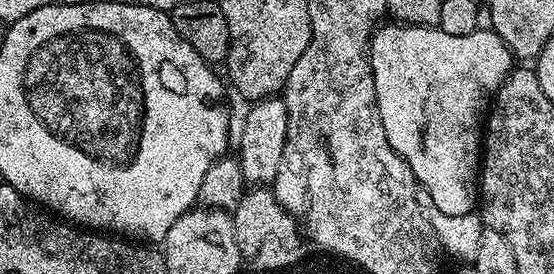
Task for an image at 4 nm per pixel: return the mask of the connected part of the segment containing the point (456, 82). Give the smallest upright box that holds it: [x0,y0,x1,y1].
[369,23,513,215]

